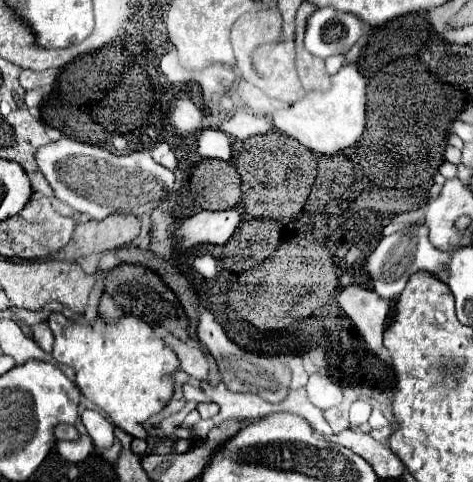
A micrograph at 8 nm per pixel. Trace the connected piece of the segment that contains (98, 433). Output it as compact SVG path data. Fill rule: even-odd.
M83 411L81 421L83 421L89 437L93 439L93 445L97 451L109 449L113 445L113 439L115 439L113 425L103 415L99 415L97 411Z

